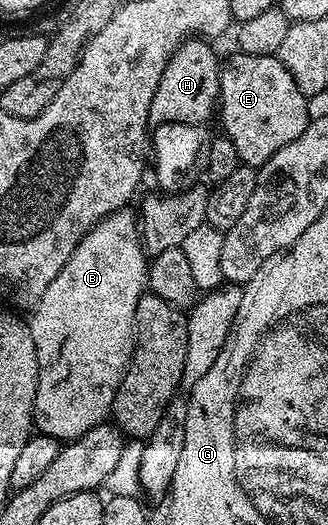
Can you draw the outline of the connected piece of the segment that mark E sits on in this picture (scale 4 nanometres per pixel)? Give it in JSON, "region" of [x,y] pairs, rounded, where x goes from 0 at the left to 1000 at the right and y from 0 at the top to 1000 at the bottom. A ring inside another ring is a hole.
{"region":[[[723,105],[701,116],[701,126],[671,139],[671,219],[677,211],[674,251],[720,280],[735,312],[793,318],[854,280],[890,272],[890,265],[915,265],[951,229],[951,213],[933,202],[939,185],[905,164],[890,135],[841,105]]]}

